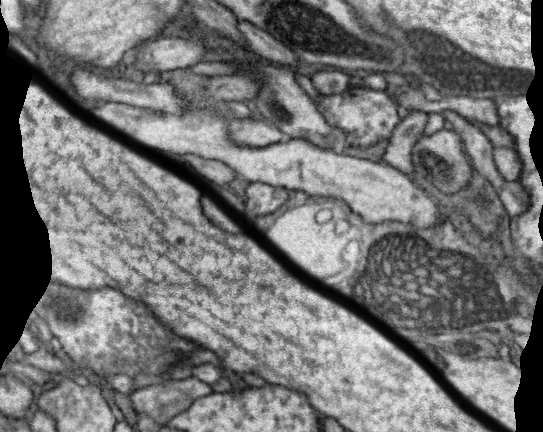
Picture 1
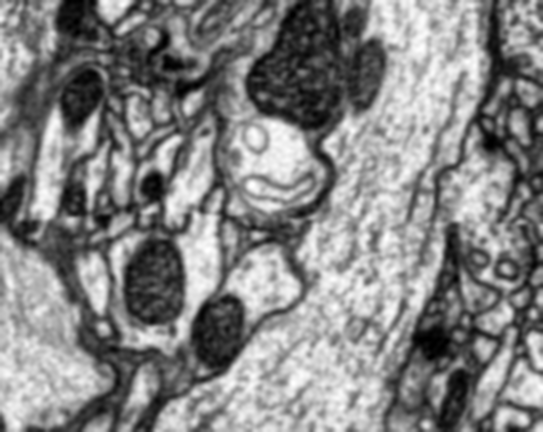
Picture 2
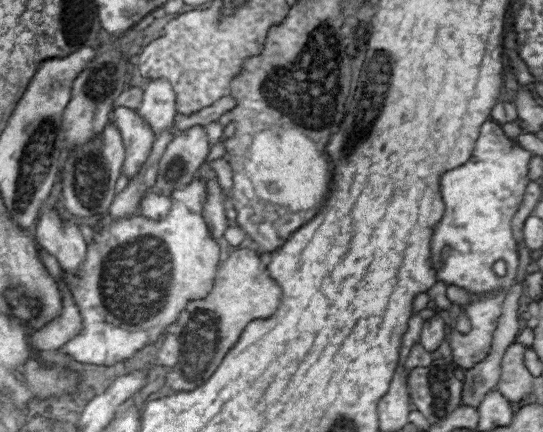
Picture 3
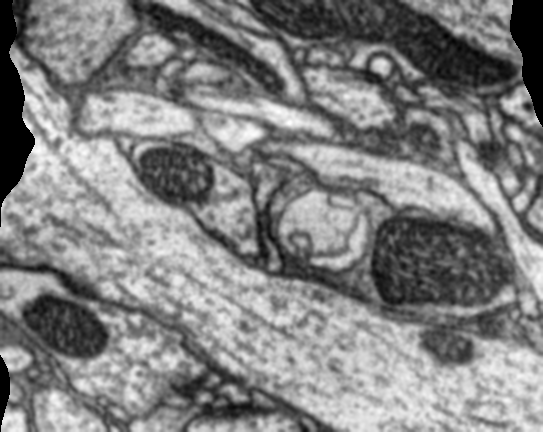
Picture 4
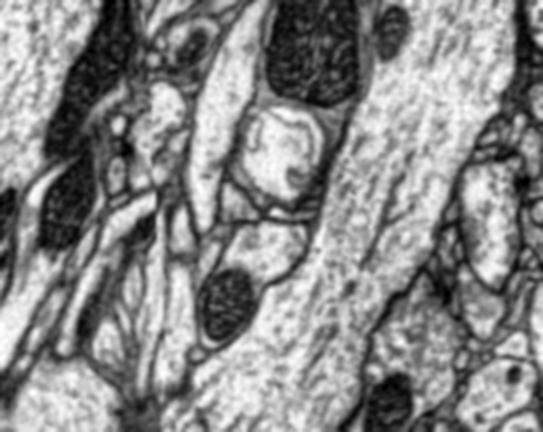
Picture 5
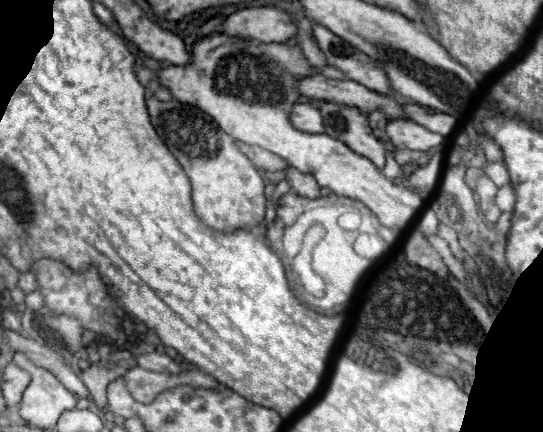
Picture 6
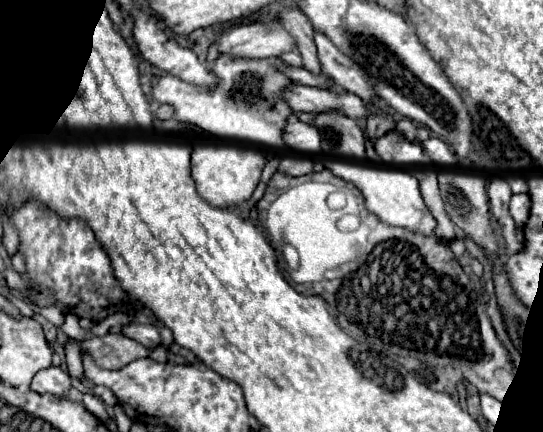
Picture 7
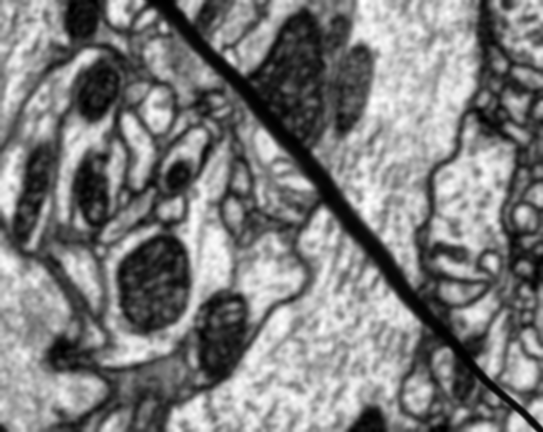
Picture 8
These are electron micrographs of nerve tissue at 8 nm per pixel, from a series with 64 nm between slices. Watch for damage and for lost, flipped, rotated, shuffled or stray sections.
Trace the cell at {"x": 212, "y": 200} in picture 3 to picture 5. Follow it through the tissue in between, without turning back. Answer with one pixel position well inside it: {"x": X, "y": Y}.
{"x": 210, "y": 256}

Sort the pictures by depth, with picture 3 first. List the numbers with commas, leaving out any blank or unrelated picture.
3, 8, 2, 6, 7, 1, 5, 4

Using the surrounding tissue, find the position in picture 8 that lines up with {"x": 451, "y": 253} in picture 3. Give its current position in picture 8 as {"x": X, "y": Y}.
{"x": 439, "y": 252}

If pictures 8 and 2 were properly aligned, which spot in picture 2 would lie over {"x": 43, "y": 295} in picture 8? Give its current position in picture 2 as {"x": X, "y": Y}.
{"x": 45, "y": 280}

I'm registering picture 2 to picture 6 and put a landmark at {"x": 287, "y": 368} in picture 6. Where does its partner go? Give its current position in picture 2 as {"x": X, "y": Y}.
{"x": 395, "y": 178}

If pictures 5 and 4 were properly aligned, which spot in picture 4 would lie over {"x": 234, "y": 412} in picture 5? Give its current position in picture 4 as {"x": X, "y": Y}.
{"x": 65, "y": 172}

